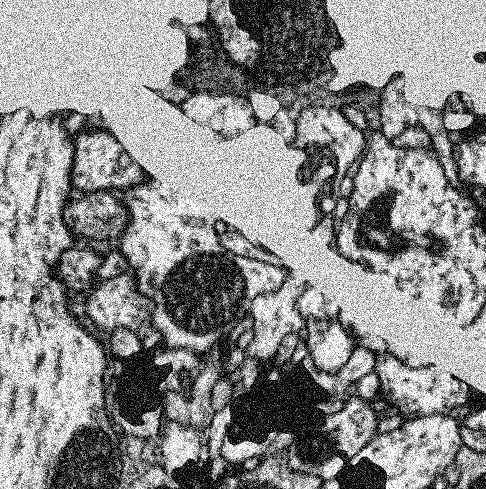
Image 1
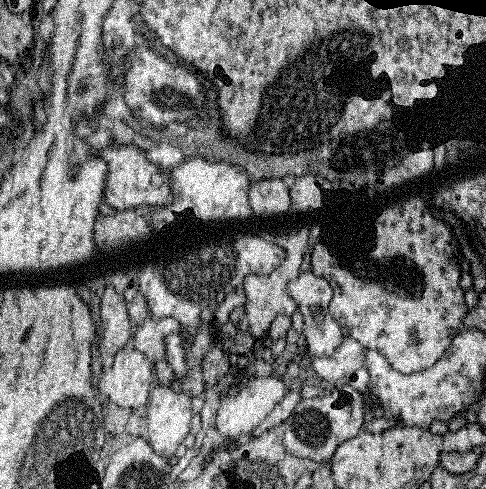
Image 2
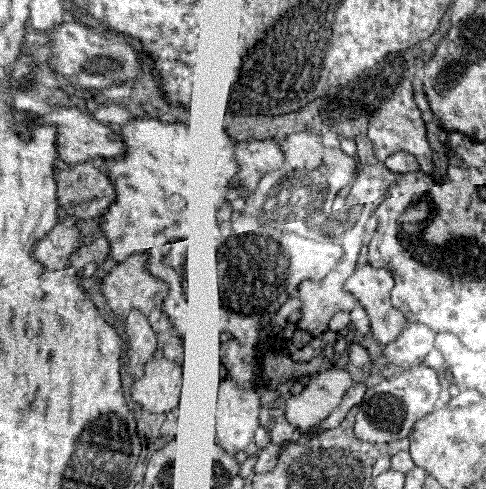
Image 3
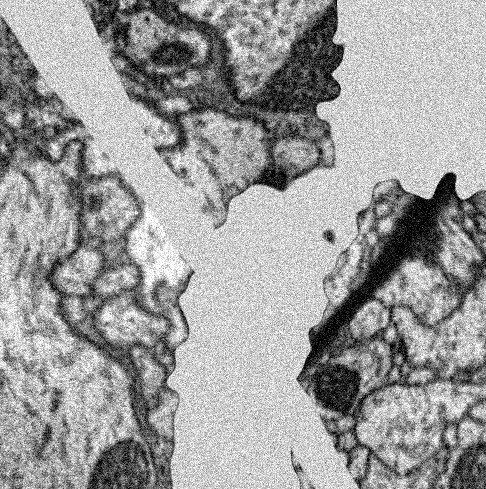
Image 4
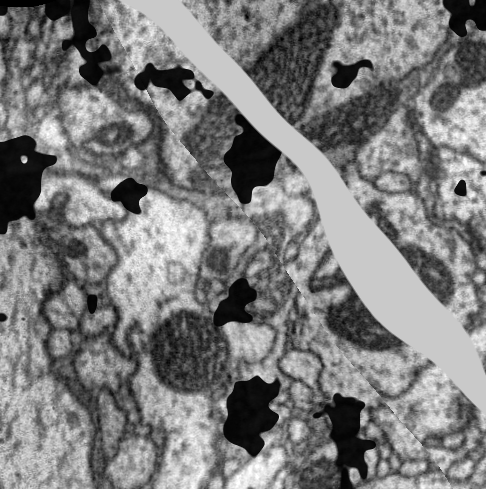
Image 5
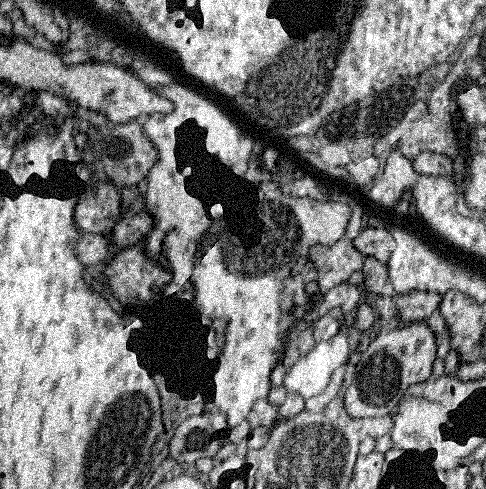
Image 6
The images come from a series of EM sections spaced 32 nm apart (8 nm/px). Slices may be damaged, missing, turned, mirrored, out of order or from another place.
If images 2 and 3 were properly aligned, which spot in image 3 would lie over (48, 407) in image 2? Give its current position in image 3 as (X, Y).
(83, 421)

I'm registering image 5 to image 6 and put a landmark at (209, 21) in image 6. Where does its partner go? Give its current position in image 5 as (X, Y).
(168, 54)

